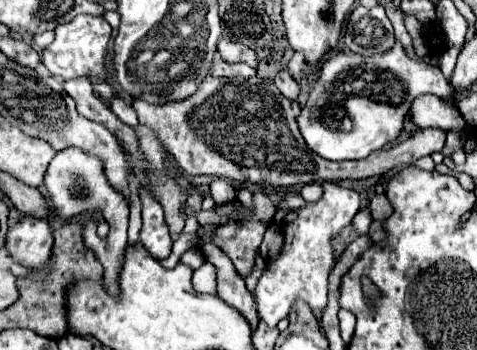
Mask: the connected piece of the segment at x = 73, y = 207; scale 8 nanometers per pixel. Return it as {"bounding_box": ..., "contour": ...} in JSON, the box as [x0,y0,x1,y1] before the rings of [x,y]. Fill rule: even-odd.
{"bounding_box":[44,148,128,296],"contour":[[[66,148],[62,152],[56,152],[52,162],[48,164],[44,184],[50,192],[50,200],[52,200],[52,206],[54,206],[56,214],[60,214],[62,218],[70,218],[70,216],[92,210],[92,212],[100,212],[104,216],[104,220],[110,224],[108,244],[106,240],[102,240],[97,235],[97,223],[95,221],[84,223],[82,237],[86,247],[95,253],[96,258],[100,260],[100,264],[104,266],[106,292],[110,296],[118,296],[118,274],[122,270],[124,254],[126,254],[128,204],[126,204],[124,196],[120,192],[116,192],[106,182],[106,176],[104,176],[104,170],[102,170],[102,160],[94,158],[94,156],[88,156],[78,148]],[[106,188],[112,188],[112,190],[106,190]]]}

